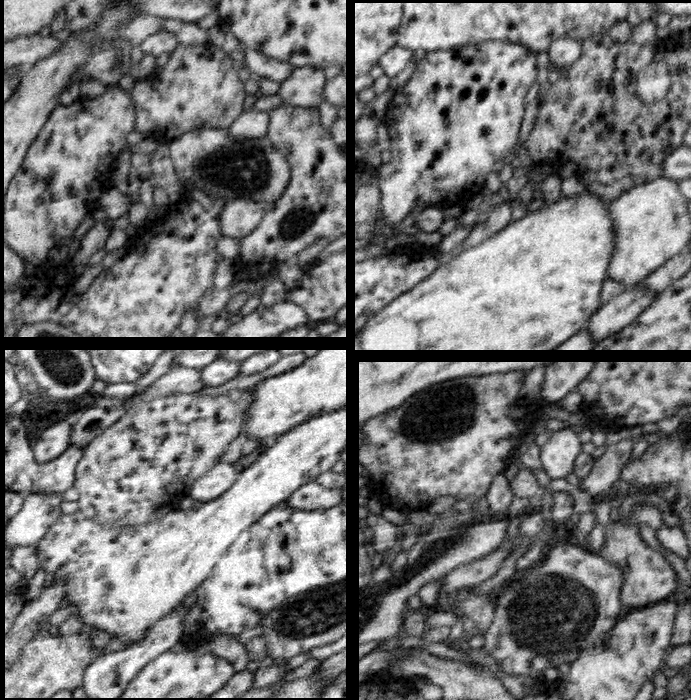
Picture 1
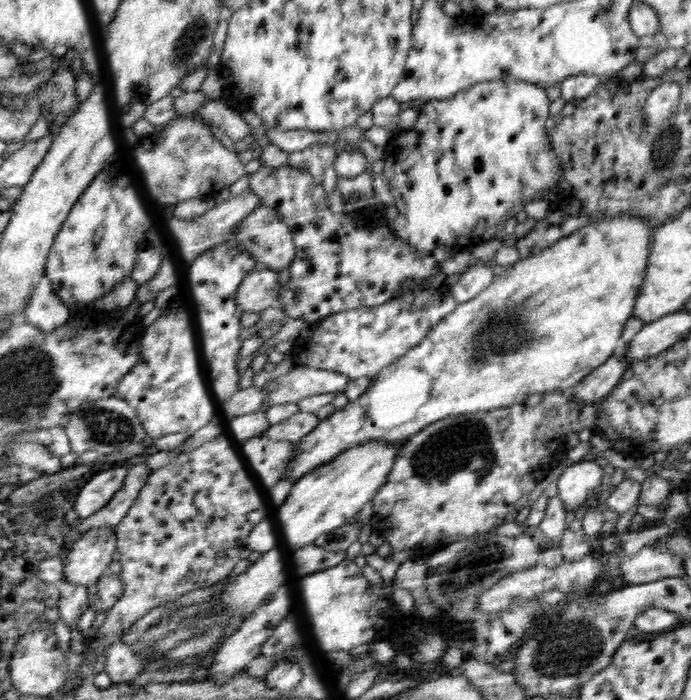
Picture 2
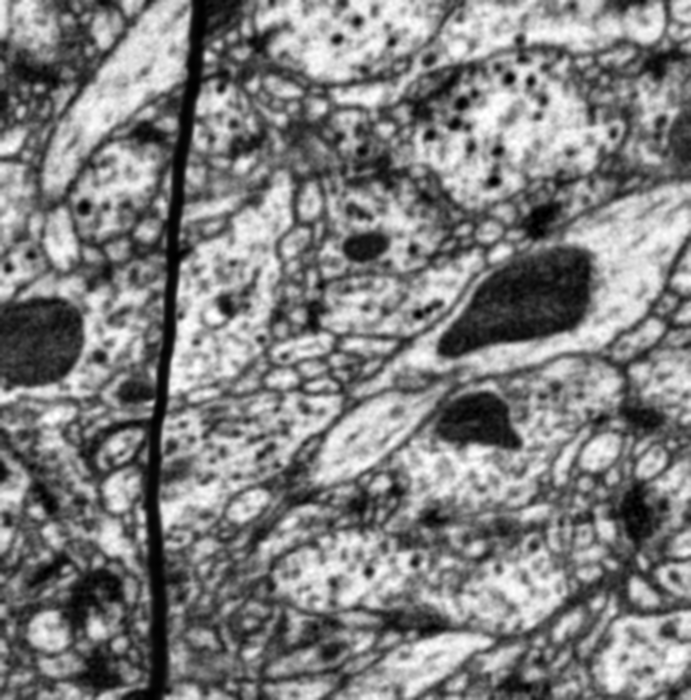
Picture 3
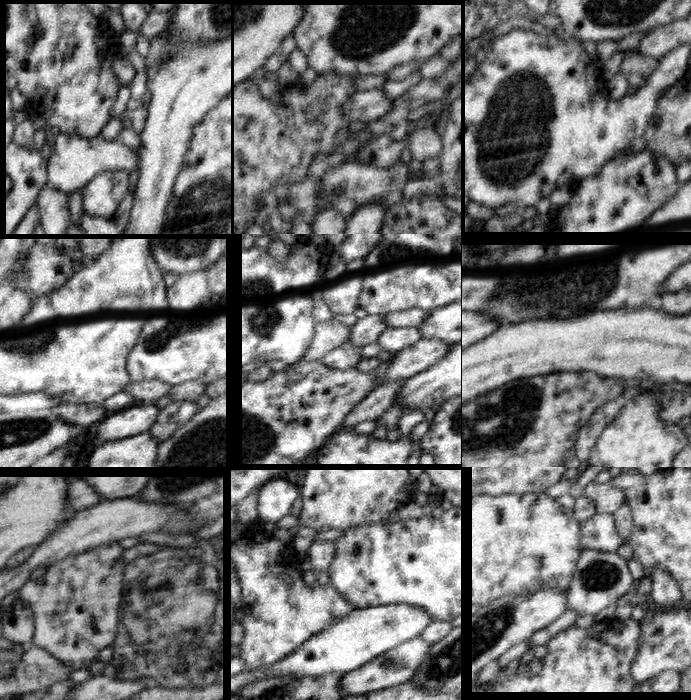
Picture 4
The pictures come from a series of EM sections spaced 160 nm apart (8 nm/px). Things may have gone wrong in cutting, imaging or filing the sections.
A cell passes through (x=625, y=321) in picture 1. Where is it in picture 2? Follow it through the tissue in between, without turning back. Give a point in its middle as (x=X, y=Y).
(x=655, y=338)

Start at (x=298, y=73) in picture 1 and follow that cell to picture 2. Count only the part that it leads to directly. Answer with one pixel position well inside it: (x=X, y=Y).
(x=318, y=160)

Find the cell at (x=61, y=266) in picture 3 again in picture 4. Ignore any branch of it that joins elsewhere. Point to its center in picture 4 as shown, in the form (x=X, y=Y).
(x=54, y=208)

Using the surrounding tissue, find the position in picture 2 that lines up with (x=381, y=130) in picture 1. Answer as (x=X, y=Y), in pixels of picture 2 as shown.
(x=381, y=181)

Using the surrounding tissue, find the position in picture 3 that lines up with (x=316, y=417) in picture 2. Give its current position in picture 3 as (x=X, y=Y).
(x=331, y=378)

